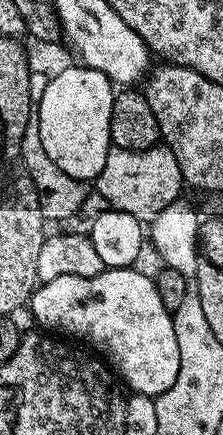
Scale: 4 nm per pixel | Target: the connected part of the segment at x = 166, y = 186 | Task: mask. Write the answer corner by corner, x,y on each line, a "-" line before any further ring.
167,146
147,148
141,152
131,152
113,147
106,158
106,166
102,166
102,174
96,177
94,181
95,187
100,191
101,198
108,203
105,205
109,209
134,214
134,218
138,218
142,222
151,222
159,212
166,210
166,206
170,206
176,200
181,199
182,177
178,162

